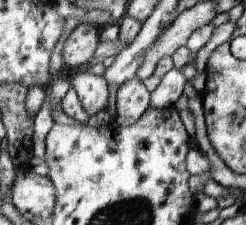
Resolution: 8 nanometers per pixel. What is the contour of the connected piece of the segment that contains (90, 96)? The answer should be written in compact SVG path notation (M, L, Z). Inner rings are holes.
M86 71L74 73L71 86L75 88L83 109L89 117L107 109L108 83L105 77Z

